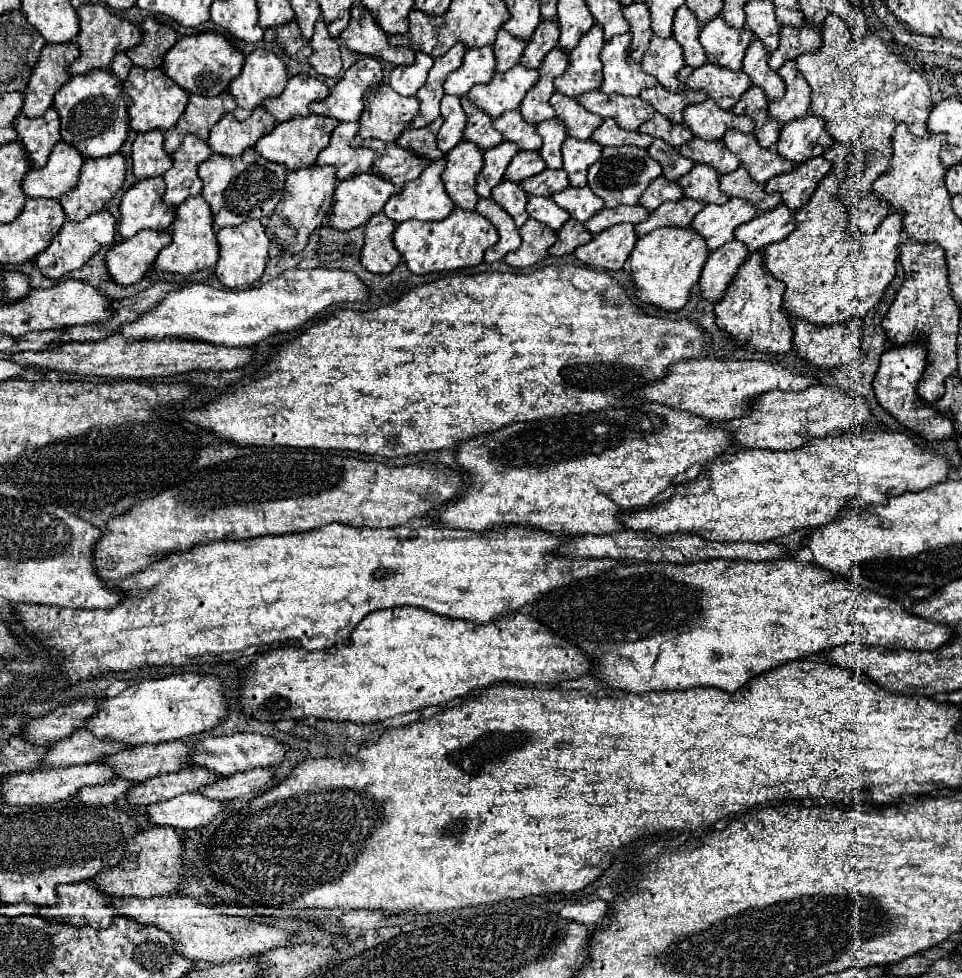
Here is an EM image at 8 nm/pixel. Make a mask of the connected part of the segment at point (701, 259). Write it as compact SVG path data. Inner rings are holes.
M664 227L638 237L638 243L630 255L630 271L638 297L644 303L654 303L668 311L682 309L688 301L692 285L700 279L708 255L710 251L704 237L692 227Z

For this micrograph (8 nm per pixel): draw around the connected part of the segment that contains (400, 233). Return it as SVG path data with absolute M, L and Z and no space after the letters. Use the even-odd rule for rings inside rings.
M454 209L444 221L404 221L394 231L394 245L402 253L412 273L442 273L476 267L484 261L484 251L496 245L496 227L478 211Z

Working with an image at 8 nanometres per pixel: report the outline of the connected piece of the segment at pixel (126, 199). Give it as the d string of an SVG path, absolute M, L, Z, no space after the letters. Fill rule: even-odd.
M148 177L130 187L120 201L120 233L124 239L142 229L168 229L174 221L174 207L162 203L166 183L162 177Z

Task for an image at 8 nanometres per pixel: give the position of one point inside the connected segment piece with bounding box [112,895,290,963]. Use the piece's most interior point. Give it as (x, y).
(201, 935)

